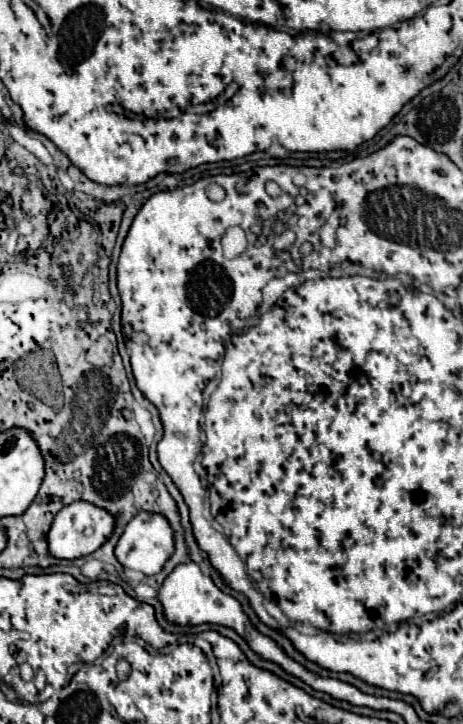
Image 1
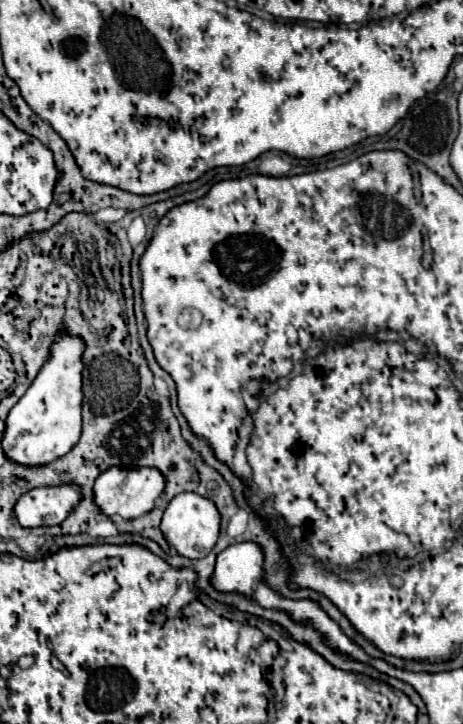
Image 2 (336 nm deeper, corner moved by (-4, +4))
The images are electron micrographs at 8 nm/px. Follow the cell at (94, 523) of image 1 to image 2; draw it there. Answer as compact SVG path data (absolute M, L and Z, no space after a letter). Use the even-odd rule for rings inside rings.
M110 468L102 472L94 484L94 504L108 518L120 516L124 520L134 520L154 508L154 502L162 490L164 490L164 478L154 468L138 468L138 470Z

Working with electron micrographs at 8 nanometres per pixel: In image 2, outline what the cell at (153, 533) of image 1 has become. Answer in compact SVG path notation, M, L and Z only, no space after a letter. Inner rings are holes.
M182 492L170 500L170 504L164 510L160 530L168 542L168 546L176 548L180 556L186 558L204 558L216 544L218 532L220 532L220 514L216 506L194 492Z

